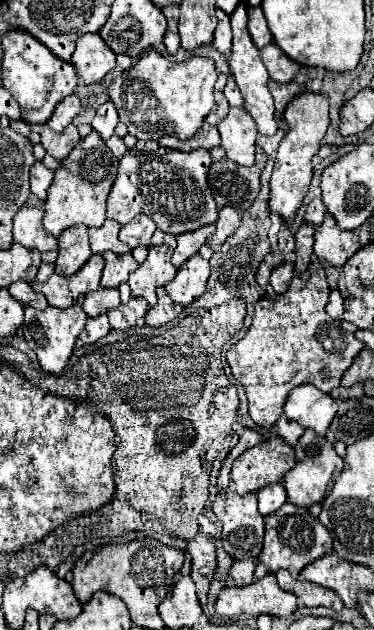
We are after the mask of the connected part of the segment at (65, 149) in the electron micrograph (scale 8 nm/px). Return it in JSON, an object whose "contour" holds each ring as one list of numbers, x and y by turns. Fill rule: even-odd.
{"contour":[[42,125,40,135,42,135,42,147,56,161,64,161,70,155,70,151,74,149,74,145,80,141,78,129,74,125,66,127,62,133,54,133,48,125]]}

